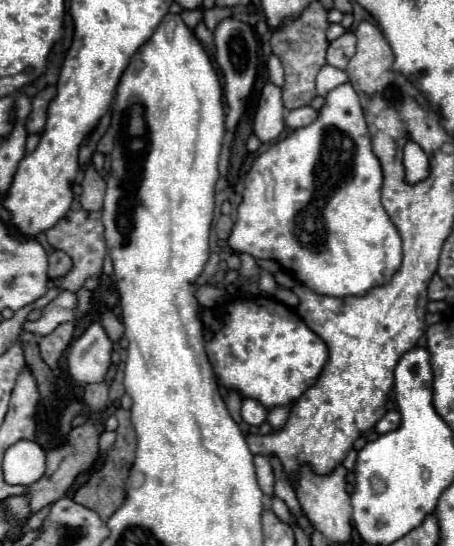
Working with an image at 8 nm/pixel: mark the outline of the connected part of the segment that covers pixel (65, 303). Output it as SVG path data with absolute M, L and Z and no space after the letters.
M61 291L41 313L37 321L26 321L23 329L35 335L49 335L57 325L73 321L77 311L77 295L71 291Z

